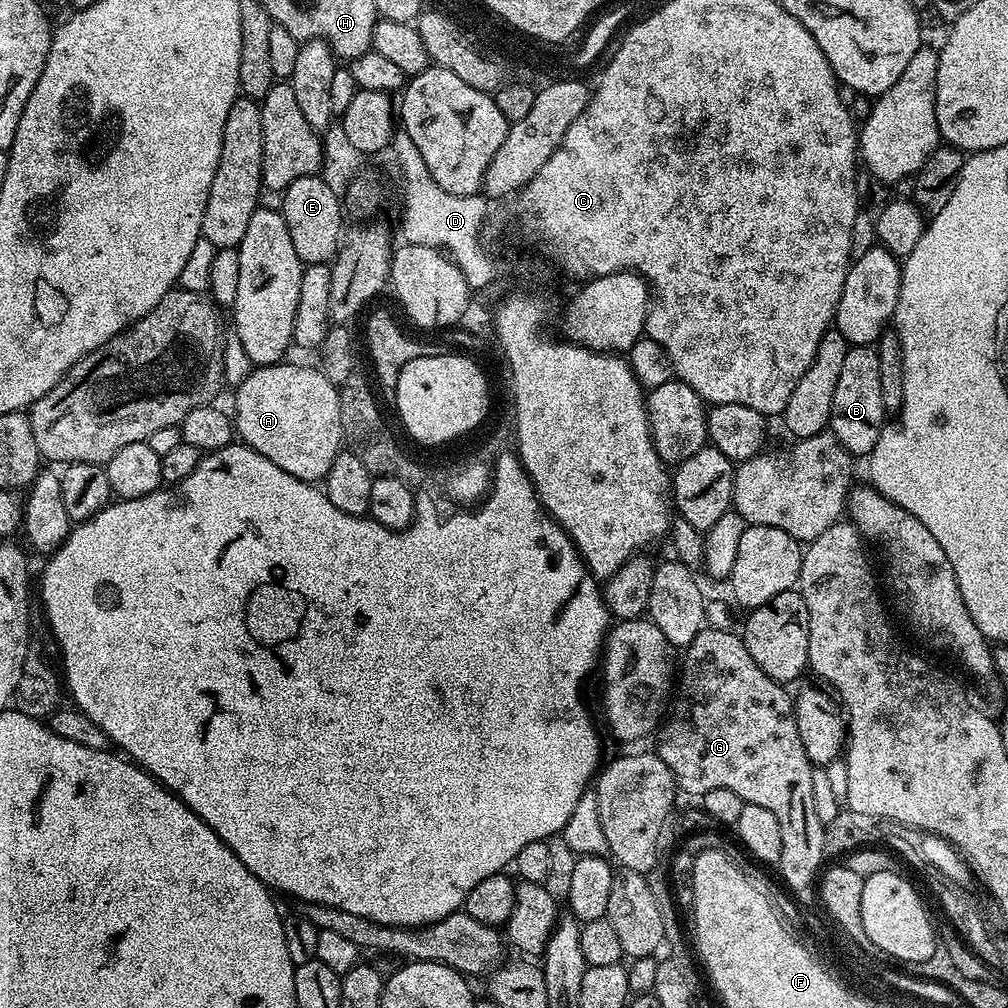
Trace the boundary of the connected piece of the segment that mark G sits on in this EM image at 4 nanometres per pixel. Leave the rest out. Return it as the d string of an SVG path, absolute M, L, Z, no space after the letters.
M706 626L694 638L694 642L688 645L683 653L683 656L685 655L684 669L682 667L679 669L678 687L674 692L675 698L677 696L680 701L674 706L673 704L671 705L670 714L672 710L672 717L669 718L668 716L663 721L662 727L658 732L660 737L656 740L654 751L656 755L662 758L662 762L666 762L666 766L670 766L670 774L676 779L676 787L681 793L689 792L690 795L696 796L696 798L702 798L706 794L706 790L734 790L734 794L738 794L738 798L742 798L745 804L763 806L764 809L770 810L770 814L774 814L774 818L778 818L778 827L782 829L782 854L780 855L778 871L784 875L785 882L798 895L804 896L811 888L813 891L814 881L817 879L818 873L826 860L824 855L825 824L818 818L818 810L814 810L814 778L812 777L814 765L812 759L806 754L806 746L802 746L802 738L798 738L793 693L791 691L788 693L789 689L785 685L779 684L774 678L762 674L762 666L758 666L758 662L754 662L754 658L750 658L750 650L746 650L743 635L736 633L735 636L734 633L735 631L732 630L716 630Z

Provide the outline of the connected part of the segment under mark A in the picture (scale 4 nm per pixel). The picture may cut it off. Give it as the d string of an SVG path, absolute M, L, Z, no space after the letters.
M281 362L253 367L247 378L235 385L235 435L238 437L239 443L262 454L262 458L270 458L270 462L274 462L274 466L278 466L278 470L286 470L286 474L294 474L294 478L299 480L320 482L328 475L334 458L342 451L344 444L340 393L337 385L329 382L319 367L307 368L304 364L288 363Z

